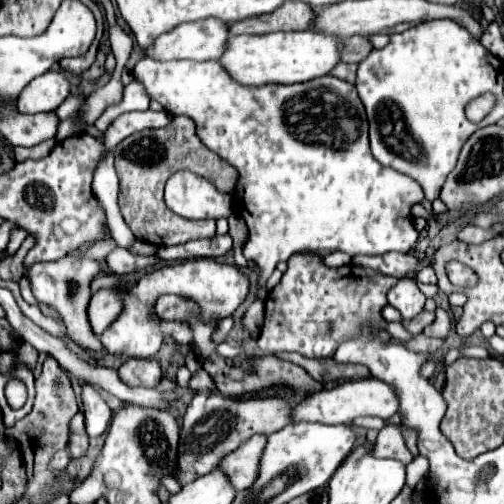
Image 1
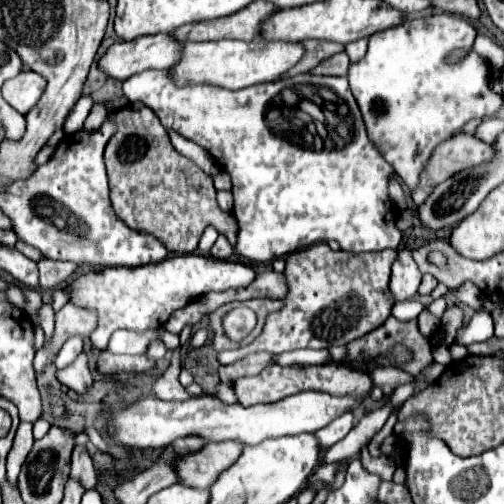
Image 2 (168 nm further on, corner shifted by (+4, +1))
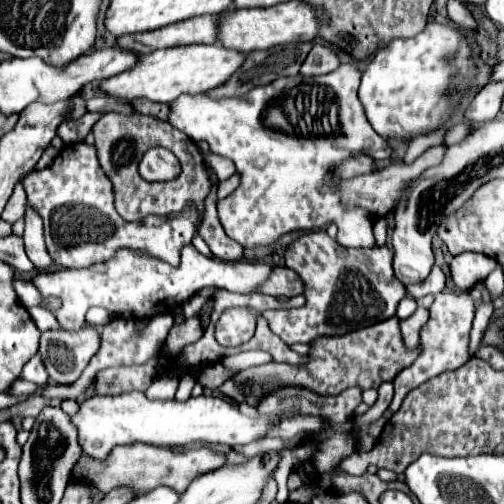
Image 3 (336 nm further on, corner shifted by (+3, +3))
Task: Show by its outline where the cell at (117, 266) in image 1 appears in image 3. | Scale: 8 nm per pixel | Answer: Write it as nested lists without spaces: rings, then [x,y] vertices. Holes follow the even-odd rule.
[[[25,206],[23,240],[25,240],[27,256],[35,264],[35,268],[39,268],[39,270],[49,268],[51,266],[51,258],[47,254],[45,240],[43,240],[43,224],[41,224],[39,214],[35,214],[35,210],[31,210],[31,206]]]

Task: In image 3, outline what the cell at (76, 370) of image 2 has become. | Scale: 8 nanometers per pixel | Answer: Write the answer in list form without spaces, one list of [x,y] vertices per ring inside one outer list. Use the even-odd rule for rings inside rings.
[[[83,326],[81,330],[65,330],[65,328],[59,328],[59,330],[47,330],[41,334],[41,342],[39,342],[39,356],[49,372],[49,378],[55,382],[55,384],[71,384],[79,378],[79,374],[85,370],[85,366],[89,364],[89,358],[95,354],[95,350],[99,350],[99,330],[95,326]],[[63,358],[73,360],[73,366],[67,368],[65,364],[65,370],[63,370]]]

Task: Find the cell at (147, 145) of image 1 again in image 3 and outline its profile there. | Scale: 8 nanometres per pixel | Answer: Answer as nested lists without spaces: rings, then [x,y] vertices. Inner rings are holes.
[[[103,114],[95,126],[93,126],[93,136],[95,136],[95,148],[97,148],[97,158],[105,174],[111,178],[113,188],[115,188],[115,208],[121,218],[125,220],[141,220],[147,214],[157,214],[157,216],[169,216],[181,212],[187,202],[195,202],[199,208],[203,208],[203,200],[209,194],[209,174],[205,170],[205,160],[199,150],[199,146],[187,138],[181,130],[175,130],[169,122],[155,120],[153,116],[143,116],[143,114]],[[149,148],[167,148],[171,150],[179,162],[183,172],[169,180],[169,182],[141,182],[137,164],[141,162],[141,156]]]

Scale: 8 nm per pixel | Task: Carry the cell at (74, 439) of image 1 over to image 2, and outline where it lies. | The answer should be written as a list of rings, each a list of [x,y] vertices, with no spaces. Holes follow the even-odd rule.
[[[76,444],[72,452],[72,476],[82,482],[84,488],[94,488],[96,486],[96,470],[92,464],[92,458],[88,456],[88,450],[80,444]]]

